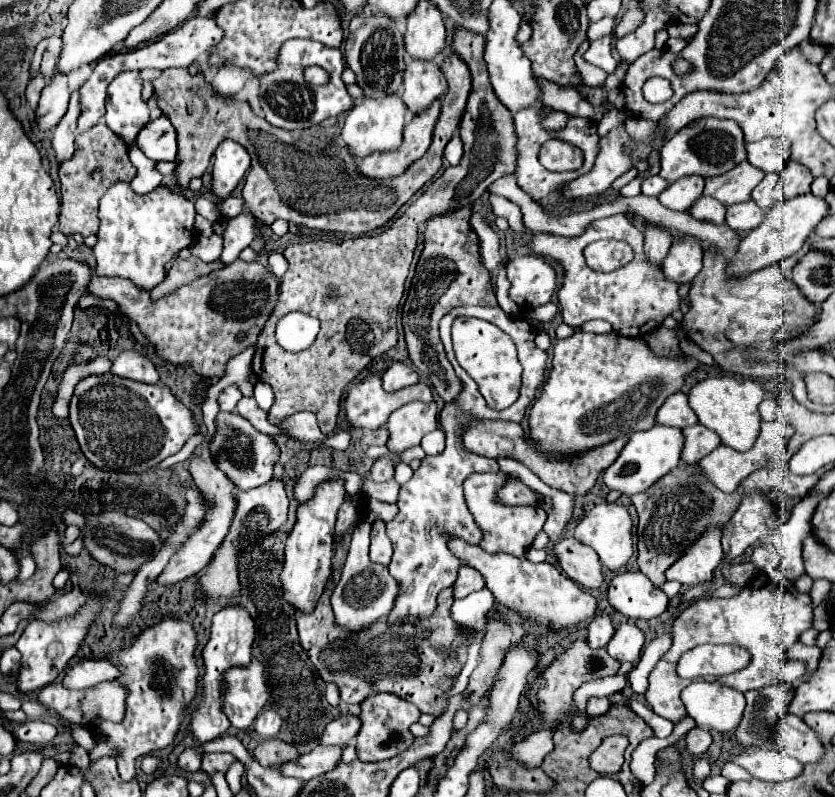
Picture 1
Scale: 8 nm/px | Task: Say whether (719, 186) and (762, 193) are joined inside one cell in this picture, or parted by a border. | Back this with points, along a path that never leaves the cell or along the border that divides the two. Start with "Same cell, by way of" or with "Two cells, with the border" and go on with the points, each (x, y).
Two cells, with the border (752, 200), (753, 189), (755, 189), (755, 187), (759, 185), (759, 183), (763, 180), (763, 177), (765, 177), (766, 174)

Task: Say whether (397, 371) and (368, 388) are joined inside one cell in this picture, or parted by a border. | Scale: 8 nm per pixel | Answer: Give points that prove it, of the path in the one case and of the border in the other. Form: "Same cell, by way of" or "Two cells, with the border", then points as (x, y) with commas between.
Two cells, with the border (380, 376), (382, 381), (382, 388), (387, 393), (394, 393), (400, 391), (405, 387), (417, 384), (422, 379)

